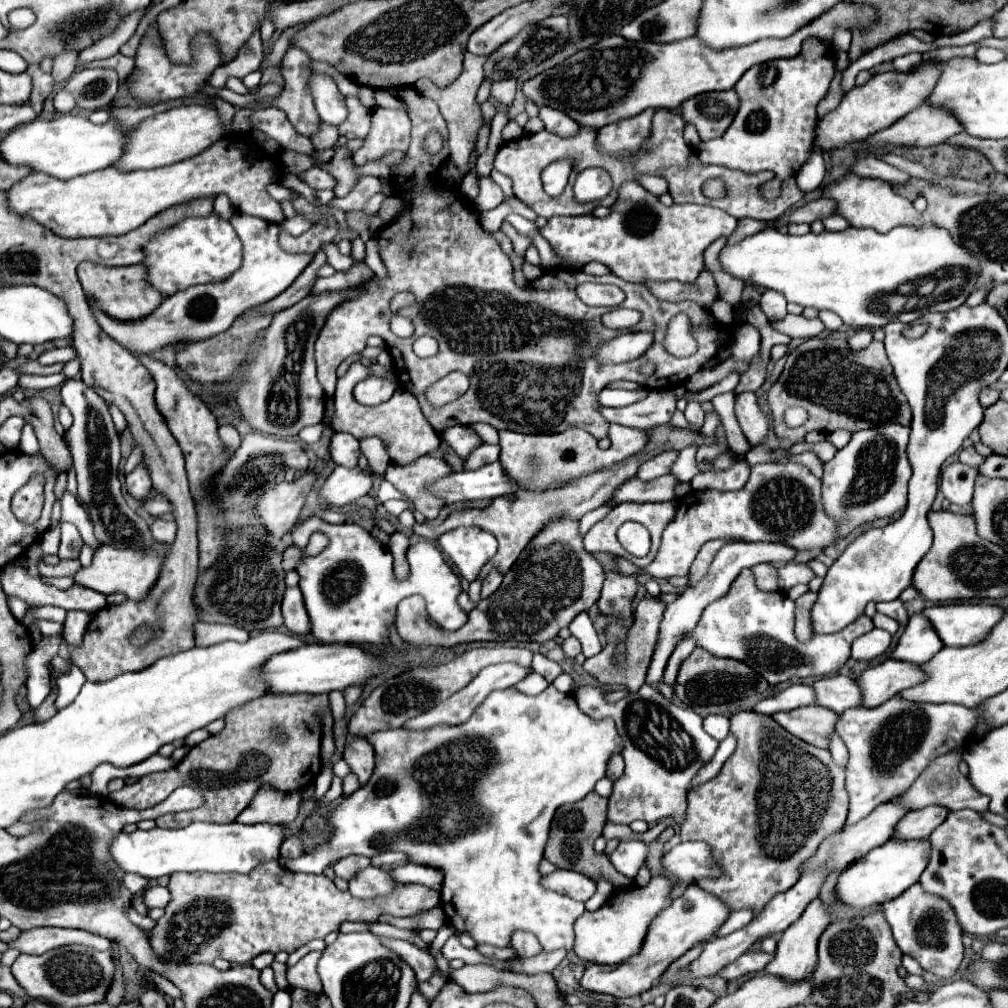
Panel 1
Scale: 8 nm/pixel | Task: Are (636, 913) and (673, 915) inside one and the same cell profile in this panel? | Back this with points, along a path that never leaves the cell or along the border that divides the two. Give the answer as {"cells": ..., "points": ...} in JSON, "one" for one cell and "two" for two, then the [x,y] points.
{"cells":"two","points":[[587,964],[619,964],[630,958],[630,956],[637,954],[644,943],[650,922],[658,915],[658,912],[670,906],[672,901]]}

